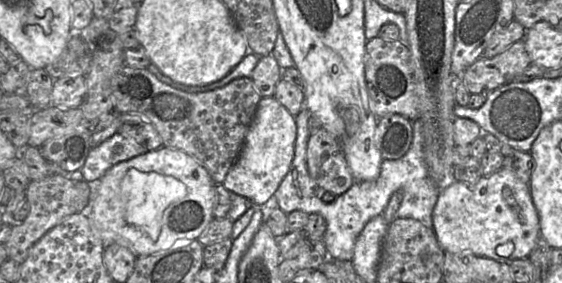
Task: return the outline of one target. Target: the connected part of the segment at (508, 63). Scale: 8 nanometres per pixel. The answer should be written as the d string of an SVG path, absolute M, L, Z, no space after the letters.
M520 40L492 58L479 58L463 73L465 86L471 94L489 93L520 75L532 63Z

